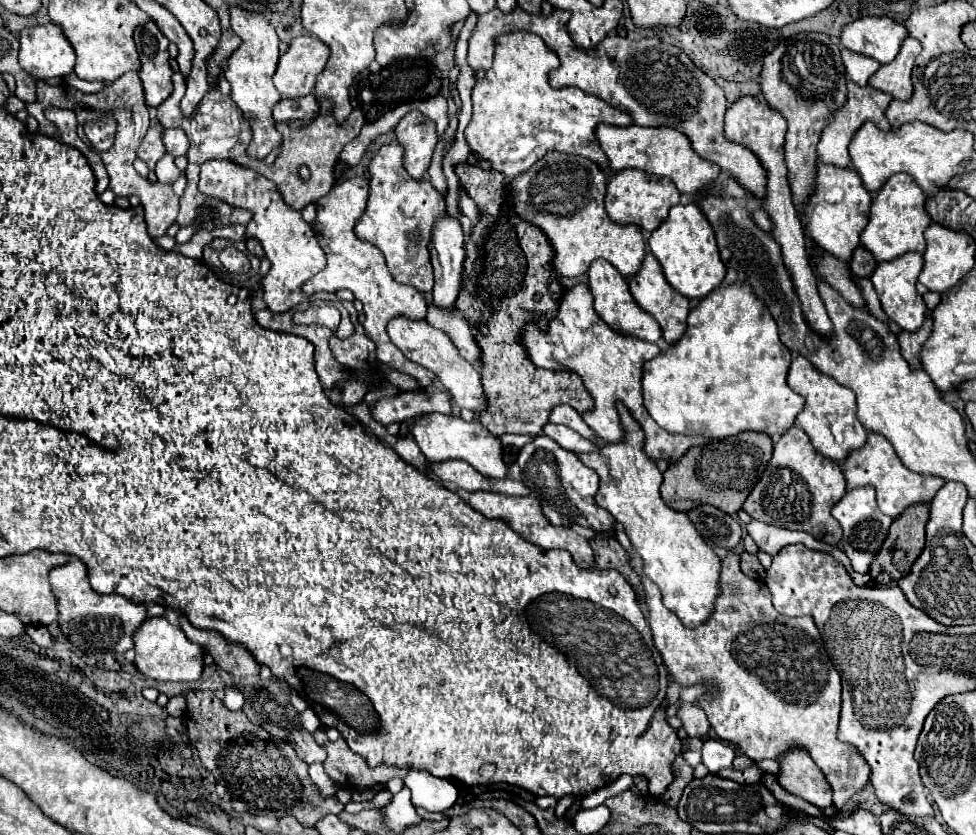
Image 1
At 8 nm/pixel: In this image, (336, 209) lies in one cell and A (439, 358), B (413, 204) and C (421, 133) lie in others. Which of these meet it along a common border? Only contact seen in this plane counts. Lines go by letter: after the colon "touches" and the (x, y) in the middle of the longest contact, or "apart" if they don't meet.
A: touches (400, 349)
B: touches (378, 248)
C: apart

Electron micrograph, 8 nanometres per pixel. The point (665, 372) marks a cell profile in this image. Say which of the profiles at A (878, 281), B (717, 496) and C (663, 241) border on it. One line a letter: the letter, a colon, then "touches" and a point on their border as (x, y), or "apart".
A: apart
B: touches (739, 433)
C: touches (711, 291)

